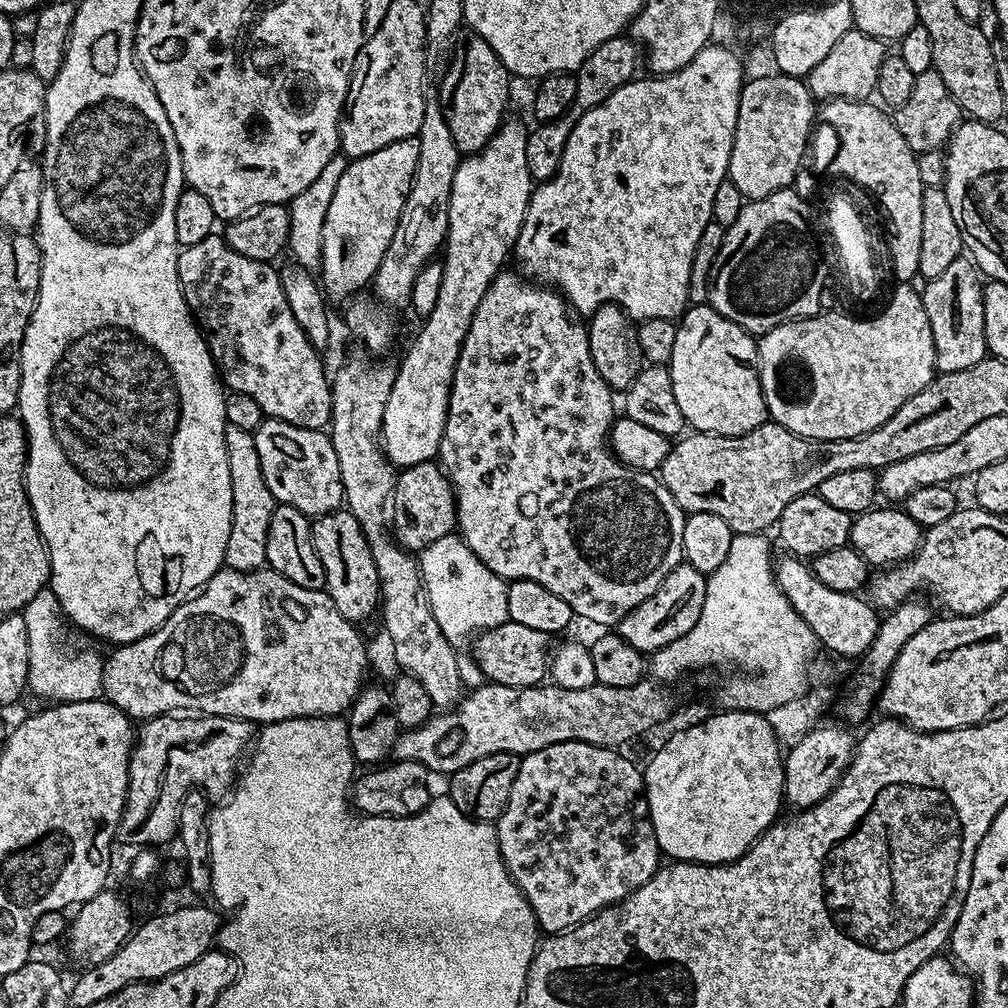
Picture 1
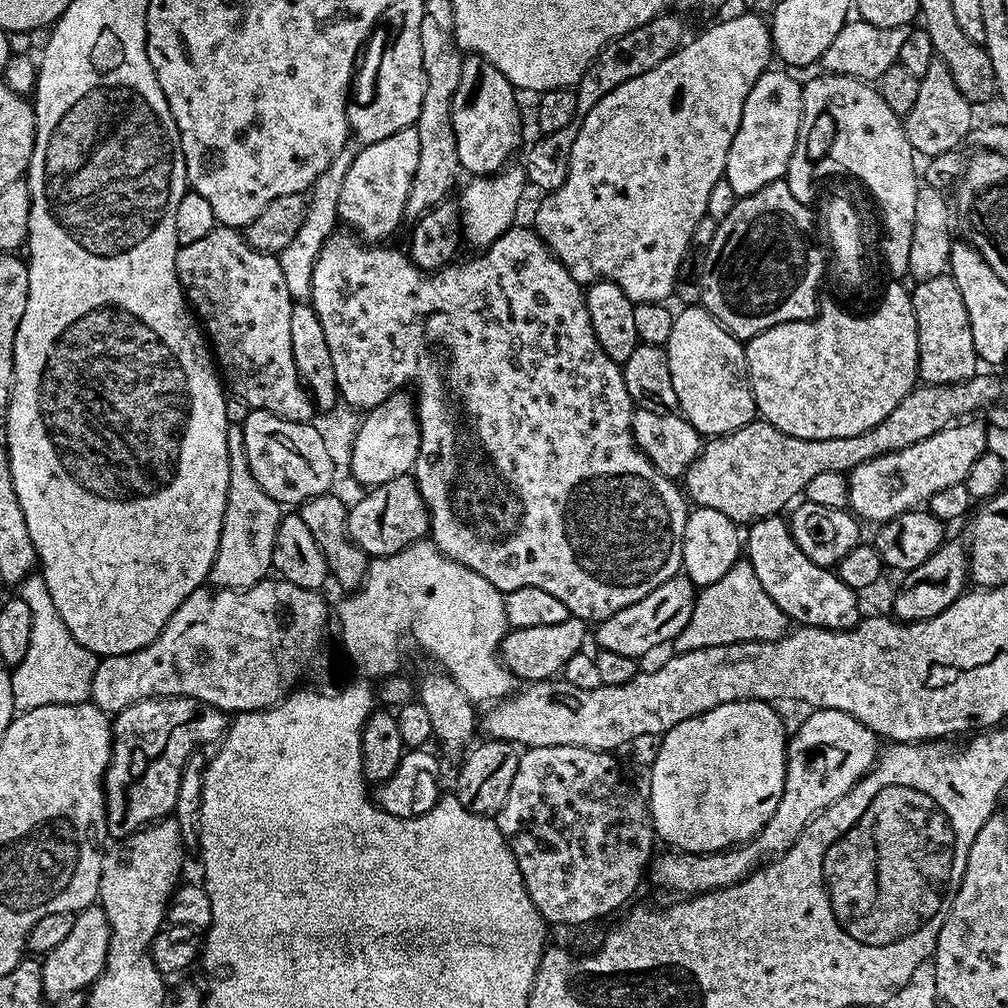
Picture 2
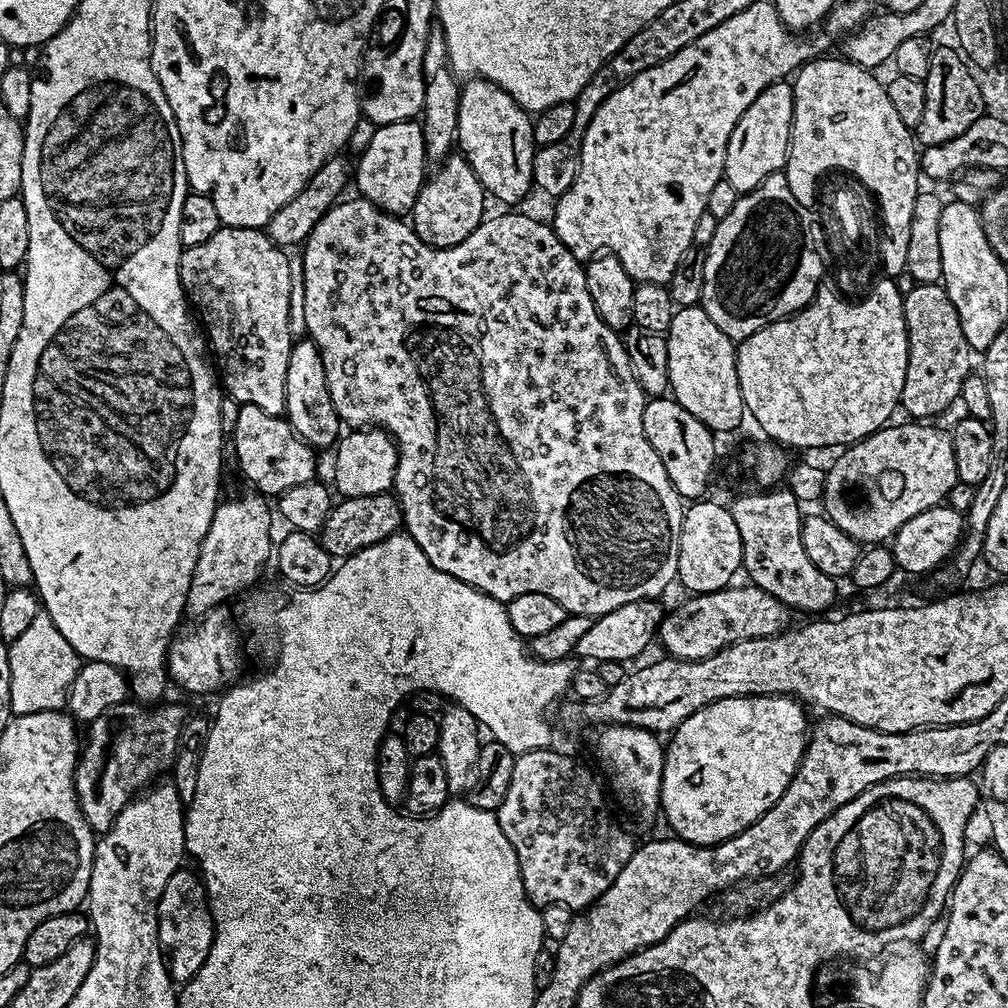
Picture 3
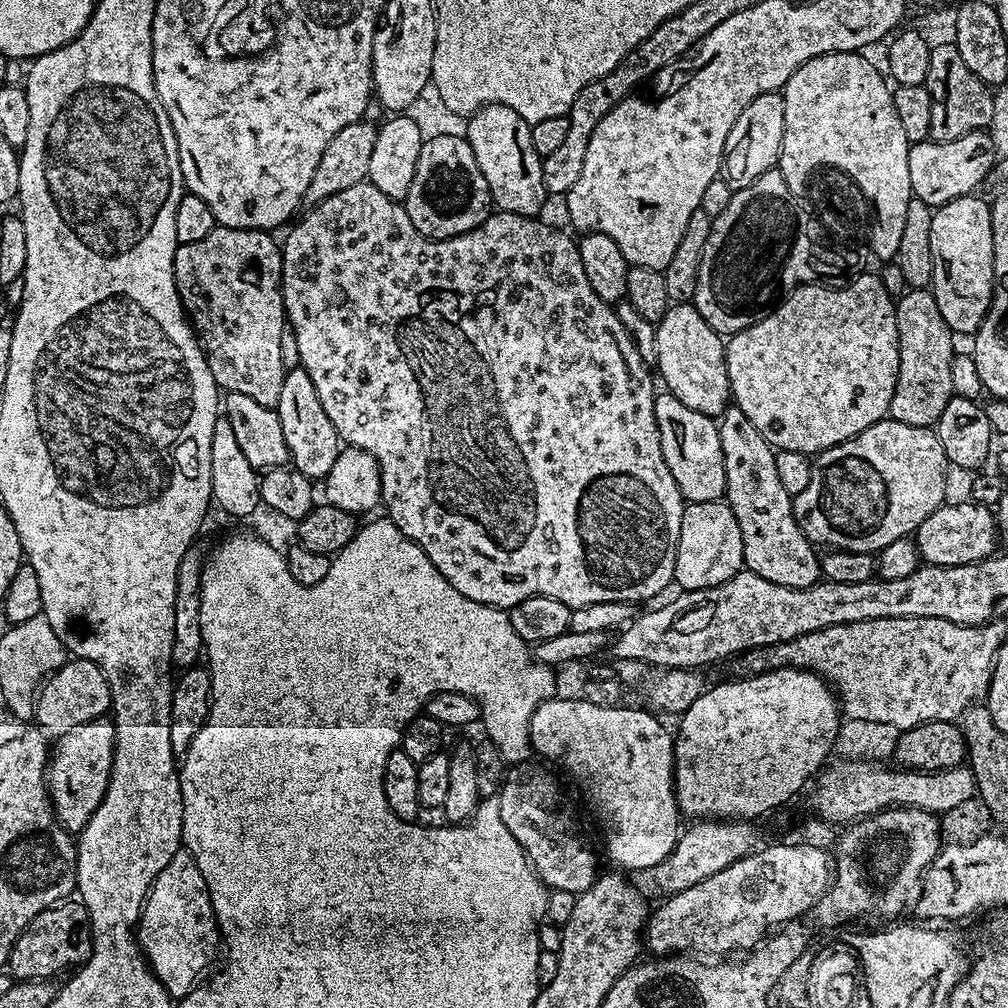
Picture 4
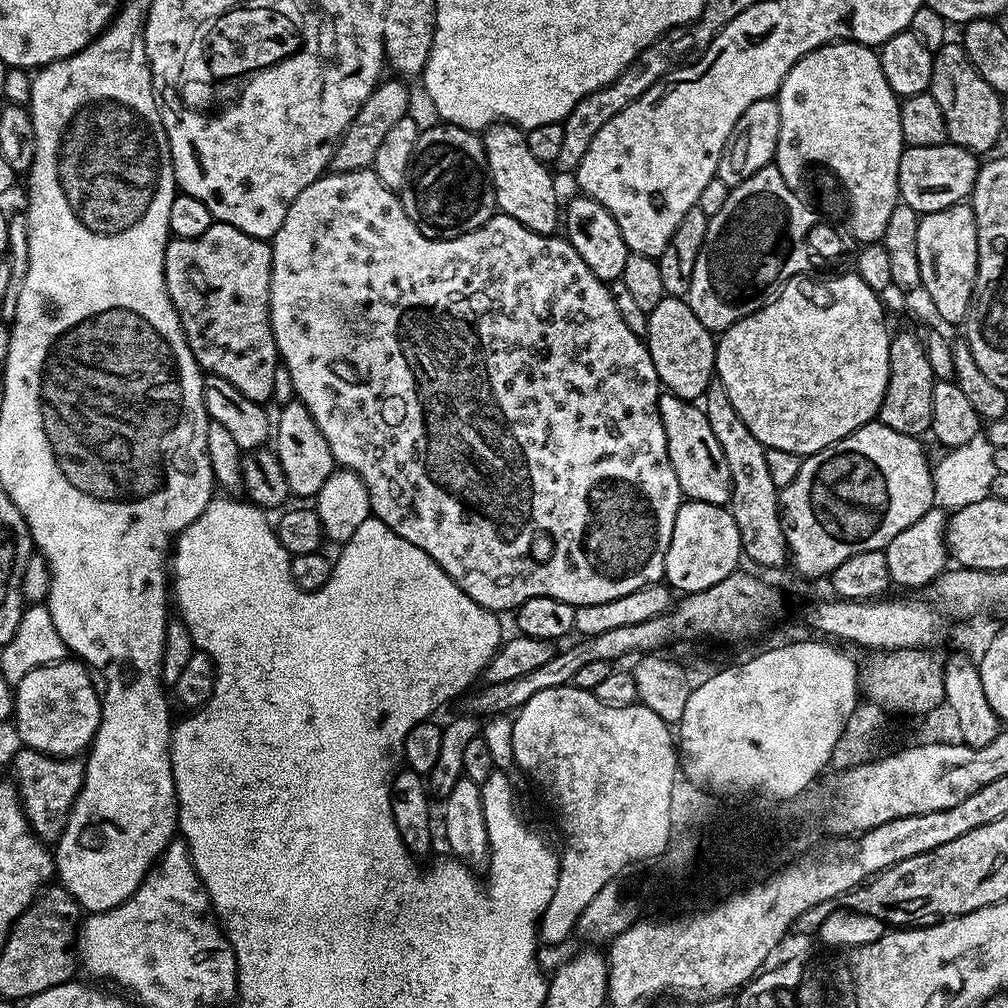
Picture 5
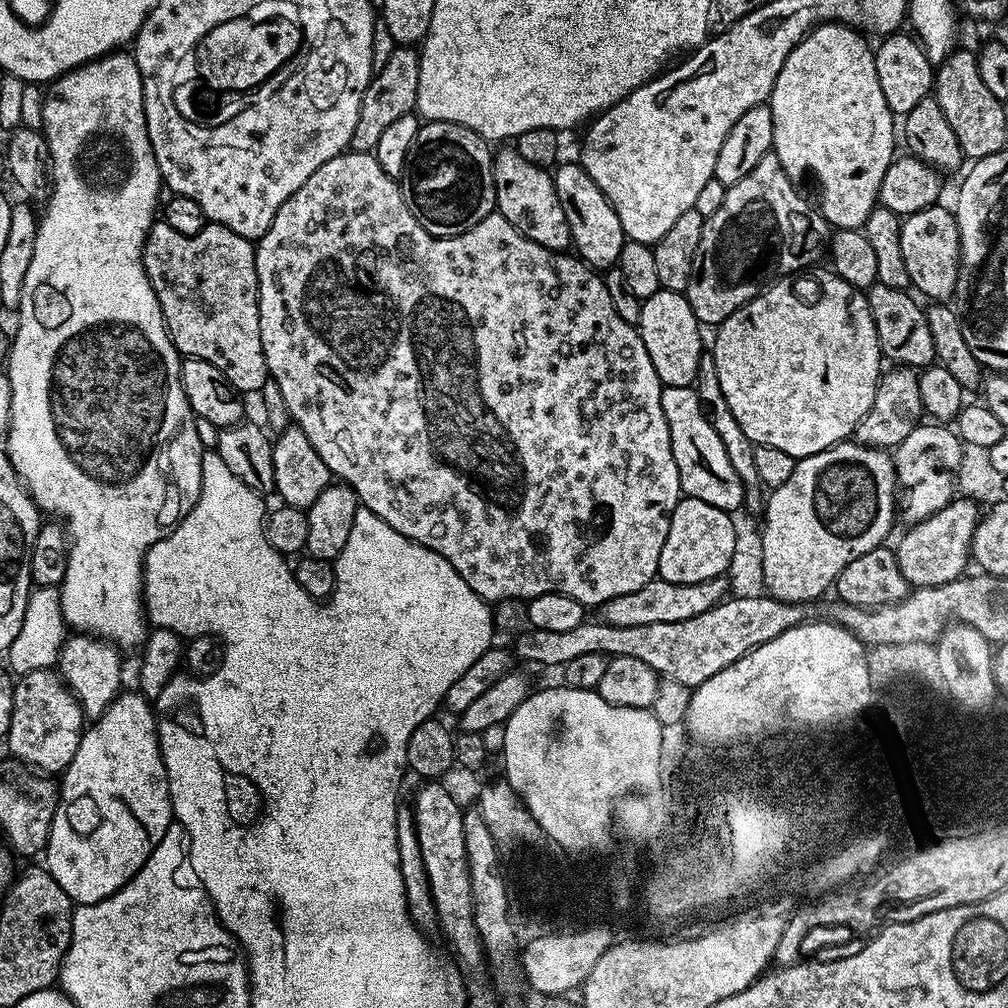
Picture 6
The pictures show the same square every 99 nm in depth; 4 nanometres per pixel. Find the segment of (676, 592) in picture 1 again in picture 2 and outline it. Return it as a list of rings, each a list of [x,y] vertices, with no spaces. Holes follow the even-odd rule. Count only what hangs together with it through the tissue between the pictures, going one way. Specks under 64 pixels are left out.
[[[677,574],[662,582],[646,598],[618,610],[618,614],[610,614],[610,618],[599,621],[596,628],[596,648],[614,654],[626,654],[633,658],[641,658],[647,652],[660,648],[663,644],[671,645],[678,634],[690,622],[690,614],[694,614],[694,606],[698,589],[687,576]]]

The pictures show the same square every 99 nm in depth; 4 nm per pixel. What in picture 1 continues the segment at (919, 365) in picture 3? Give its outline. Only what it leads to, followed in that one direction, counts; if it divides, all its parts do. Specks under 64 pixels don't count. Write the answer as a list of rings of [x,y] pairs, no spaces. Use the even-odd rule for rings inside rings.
[[[971,259],[950,262],[938,278],[923,285],[926,318],[930,318],[930,334],[934,338],[937,373],[966,370],[989,355],[984,326],[984,284],[981,273]]]

